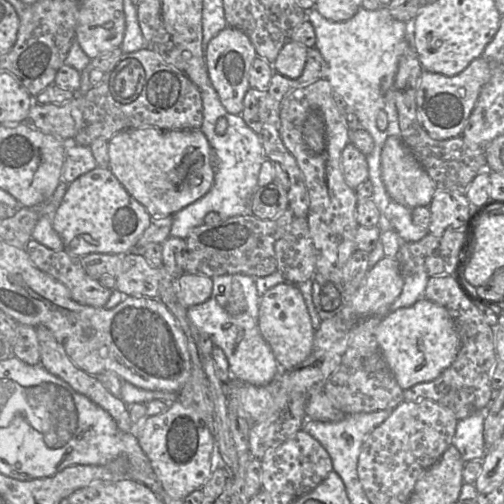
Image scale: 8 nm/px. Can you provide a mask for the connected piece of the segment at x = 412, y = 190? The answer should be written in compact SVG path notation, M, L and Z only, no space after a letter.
M400 136L386 140L381 162L383 181L393 200L411 210L430 206L435 183Z

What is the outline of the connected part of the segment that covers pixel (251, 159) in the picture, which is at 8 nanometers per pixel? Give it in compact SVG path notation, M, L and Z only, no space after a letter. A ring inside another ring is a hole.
M209 82L209 84L205 87L198 88L201 93L203 104L203 122L200 130L206 136L211 147L211 151L214 151L218 156L219 166L218 169L215 170L214 182L211 189L203 197L176 212L172 216L173 222L170 230L170 237L177 237L182 239L185 239L193 228L203 225L204 218L209 212L218 213L222 220L227 220L228 218L234 216L252 215L252 198L256 190L259 188L258 176L260 168L263 162L268 160L263 149L260 135L251 130L240 115L234 115L227 112L227 110L223 107L212 83ZM219 118L225 118L227 120L227 129L226 132L222 135L217 134L215 130L216 122Z

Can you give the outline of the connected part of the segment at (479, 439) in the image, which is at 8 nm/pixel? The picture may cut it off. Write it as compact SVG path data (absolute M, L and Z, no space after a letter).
M482 411L458 420L452 445L460 452L464 462L482 460L486 455L483 435L485 418L486 412Z

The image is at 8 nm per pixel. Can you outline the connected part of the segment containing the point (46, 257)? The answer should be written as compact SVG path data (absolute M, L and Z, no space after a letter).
M34 239L24 247L31 262L41 271L52 276L69 290L74 301L95 308L104 308L112 290L92 279L81 264L81 257L54 251Z

